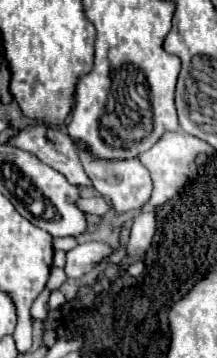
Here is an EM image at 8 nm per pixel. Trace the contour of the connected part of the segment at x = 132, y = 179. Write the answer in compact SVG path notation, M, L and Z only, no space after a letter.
M74 141L76 145L76 151L80 155L80 161L84 165L84 171L88 173L88 177L92 179L92 185L94 189L106 197L112 205L112 211L116 215L122 215L126 211L132 211L132 209L140 209L148 199L150 199L150 193L152 193L152 179L150 179L150 173L148 169L140 163L138 157L132 157L132 159L96 159L90 151L88 151L88 145L82 143L82 141Z

